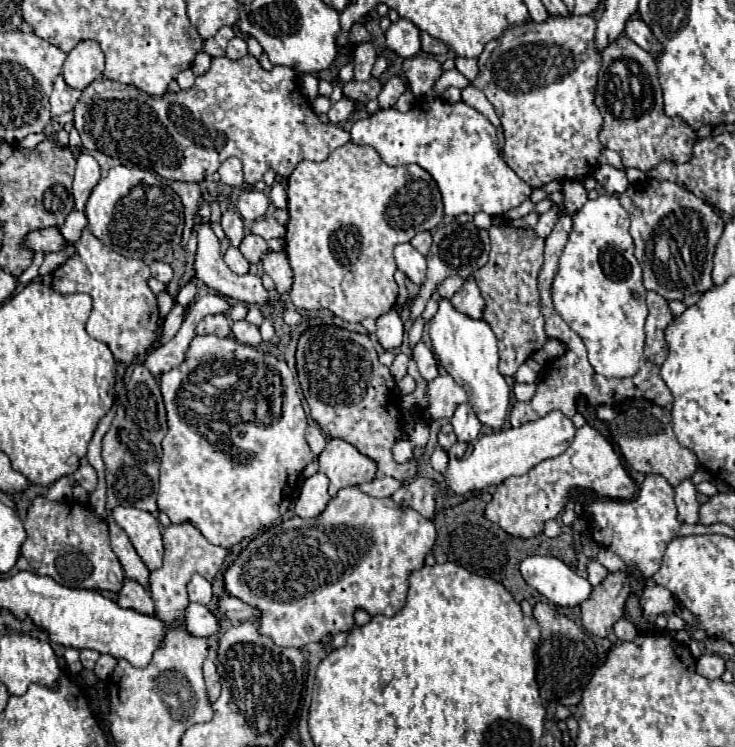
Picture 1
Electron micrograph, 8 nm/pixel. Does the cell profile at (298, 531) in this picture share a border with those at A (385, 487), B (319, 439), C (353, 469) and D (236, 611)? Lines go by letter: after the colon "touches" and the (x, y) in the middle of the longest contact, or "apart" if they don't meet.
A: touches (371, 495)
B: apart
C: touches (345, 487)
D: touches (247, 603)

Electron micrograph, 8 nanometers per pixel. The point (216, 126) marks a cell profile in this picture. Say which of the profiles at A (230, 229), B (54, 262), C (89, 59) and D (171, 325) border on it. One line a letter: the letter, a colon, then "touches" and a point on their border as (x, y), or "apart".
A: apart
B: apart
C: touches (92, 82)
D: apart

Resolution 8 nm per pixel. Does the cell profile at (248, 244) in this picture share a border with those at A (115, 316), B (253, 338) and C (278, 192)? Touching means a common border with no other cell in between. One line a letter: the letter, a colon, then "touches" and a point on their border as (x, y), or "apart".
A: apart
B: apart
C: apart

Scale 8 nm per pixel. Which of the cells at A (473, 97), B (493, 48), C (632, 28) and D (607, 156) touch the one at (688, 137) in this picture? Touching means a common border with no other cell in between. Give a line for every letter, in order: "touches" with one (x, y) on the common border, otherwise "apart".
A: apart
B: touches (594, 102)
C: touches (638, 46)
D: touches (616, 153)

